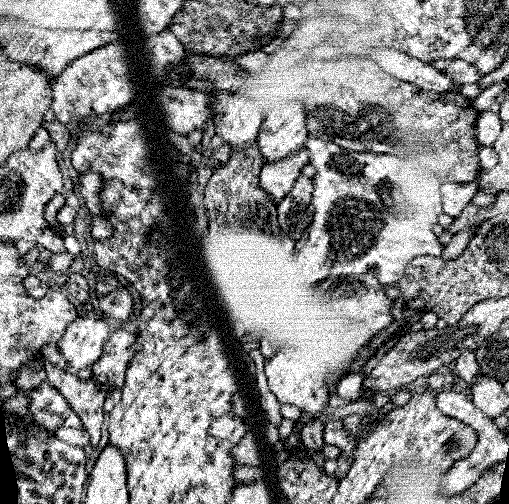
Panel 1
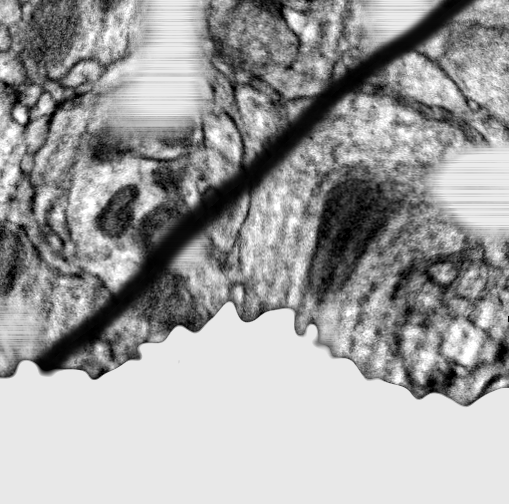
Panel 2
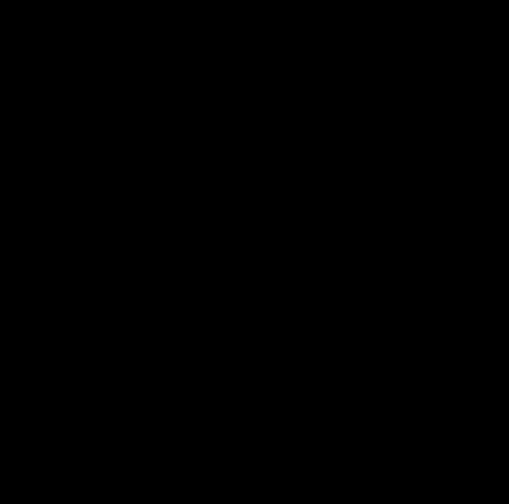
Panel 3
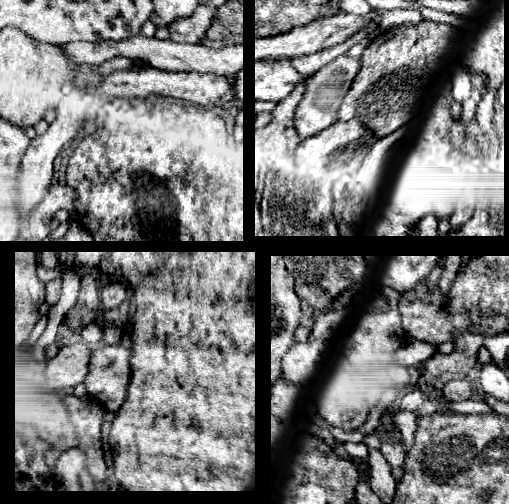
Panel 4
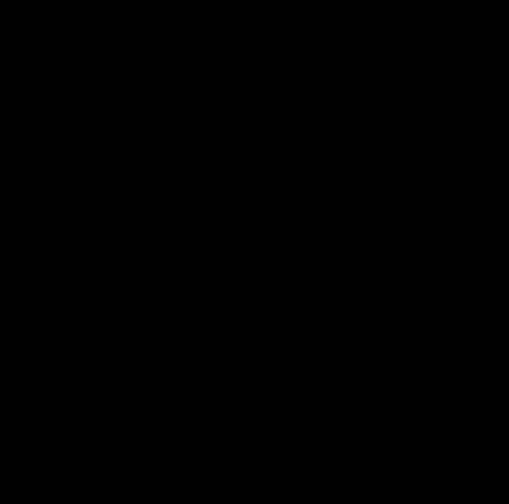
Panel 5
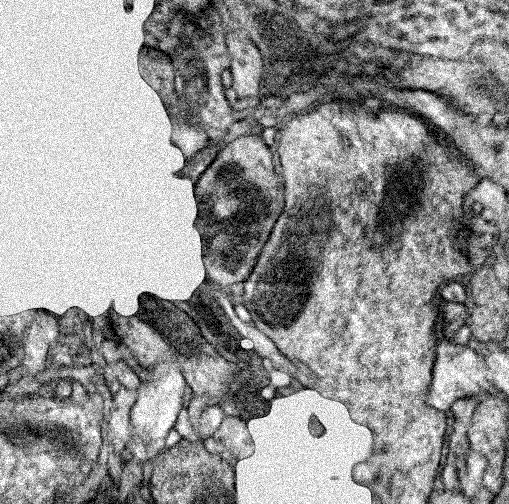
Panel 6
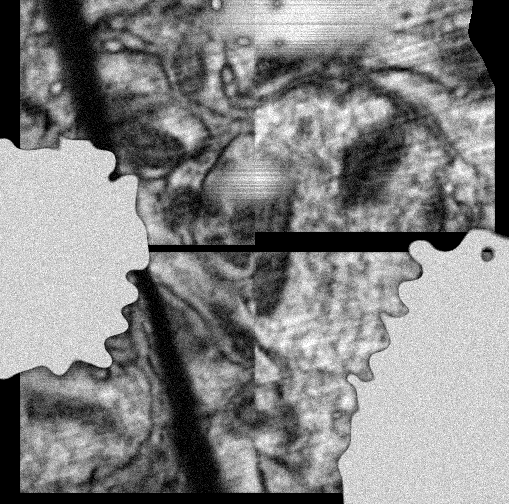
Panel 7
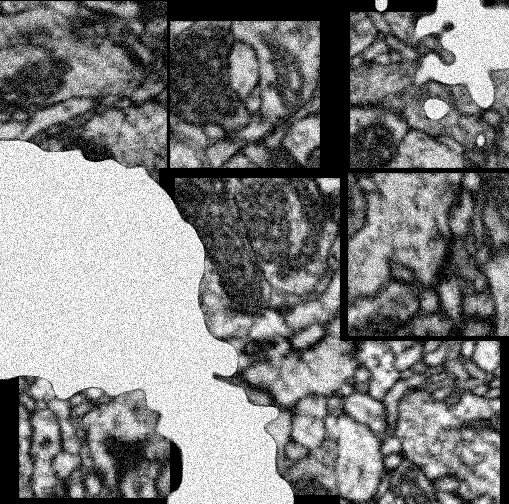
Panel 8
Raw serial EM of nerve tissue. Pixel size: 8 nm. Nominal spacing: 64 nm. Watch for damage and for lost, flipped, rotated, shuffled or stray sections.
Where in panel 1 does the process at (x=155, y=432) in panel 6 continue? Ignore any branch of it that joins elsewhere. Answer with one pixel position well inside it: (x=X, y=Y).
(x=297, y=376)

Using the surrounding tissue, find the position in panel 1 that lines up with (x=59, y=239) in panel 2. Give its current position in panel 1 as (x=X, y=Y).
(x=448, y=228)

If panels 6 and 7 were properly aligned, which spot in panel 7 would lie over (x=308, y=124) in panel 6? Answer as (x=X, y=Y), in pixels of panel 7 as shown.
(x=271, y=111)

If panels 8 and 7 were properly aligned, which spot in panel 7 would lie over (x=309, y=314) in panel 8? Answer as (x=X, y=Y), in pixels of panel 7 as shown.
(x=210, y=295)

